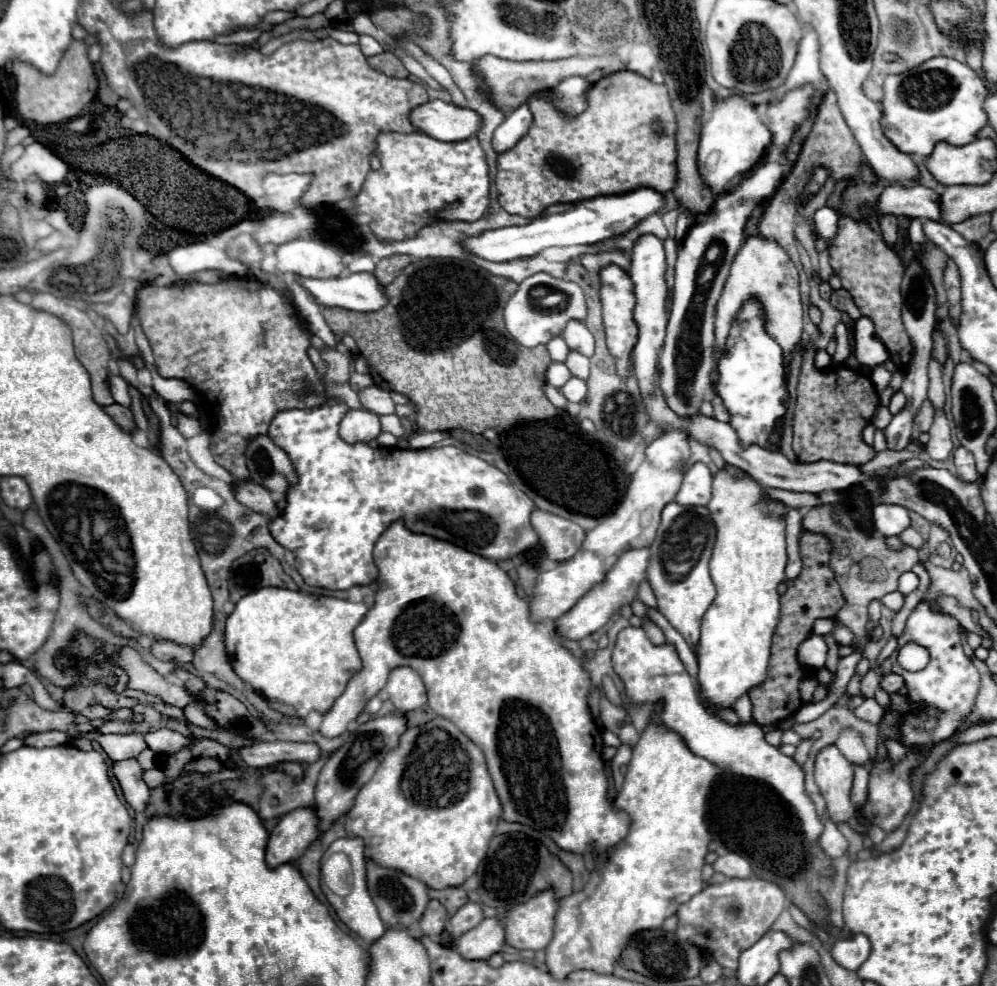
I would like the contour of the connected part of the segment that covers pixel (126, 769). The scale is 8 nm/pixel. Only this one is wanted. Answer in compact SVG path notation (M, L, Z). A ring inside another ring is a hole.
M124 760L124 762L114 762L114 768L112 768L120 788L122 788L122 794L126 798L126 802L136 810L144 810L146 804L148 804L148 798L150 798L150 788L146 786L146 782L142 780L142 768L136 760Z

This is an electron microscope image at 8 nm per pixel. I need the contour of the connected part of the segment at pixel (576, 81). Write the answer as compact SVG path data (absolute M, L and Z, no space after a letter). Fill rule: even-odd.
M570 76L550 88L548 98L554 106L556 112L560 112L566 118L576 118L588 108L586 94L592 88L592 82L586 80L584 76Z

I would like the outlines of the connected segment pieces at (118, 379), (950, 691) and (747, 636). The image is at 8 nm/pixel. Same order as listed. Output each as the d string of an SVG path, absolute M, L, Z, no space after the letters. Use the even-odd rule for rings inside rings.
M108 376L106 382L110 386L110 392L112 392L114 402L120 404L120 406L130 408L132 400L130 400L130 394L128 394L128 382L122 376Z
M922 600L912 610L906 630L898 638L898 648L902 648L906 642L916 642L930 652L930 664L920 672L908 672L896 660L898 650L890 656L890 662L892 662L892 670L904 676L906 686L910 688L910 700L918 704L926 704L928 708L904 718L904 724L902 724L904 744L922 744L924 748L932 748L936 742L950 738L954 730L958 730L958 726L972 712L974 698L980 686L980 676L972 660L964 654L962 634L964 634L964 628L960 626L960 622L954 616L942 612L938 604L932 600Z
M726 470L714 476L712 500L708 504L712 520L716 524L716 544L710 560L710 576L716 586L716 600L702 618L702 636L696 652L698 658L698 682L702 702L710 700L720 708L730 708L734 700L758 686L766 678L766 666L770 656L772 634L778 624L778 584L786 580L786 532L784 514L786 508L780 502L762 502L762 486L754 478L732 478Z

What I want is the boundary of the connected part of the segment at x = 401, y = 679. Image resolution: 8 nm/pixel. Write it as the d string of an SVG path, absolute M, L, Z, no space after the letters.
M408 666L394 668L390 672L388 684L386 684L388 698L396 706L398 712L406 714L410 710L418 710L426 706L428 696L426 696L426 686L420 678L420 674Z

